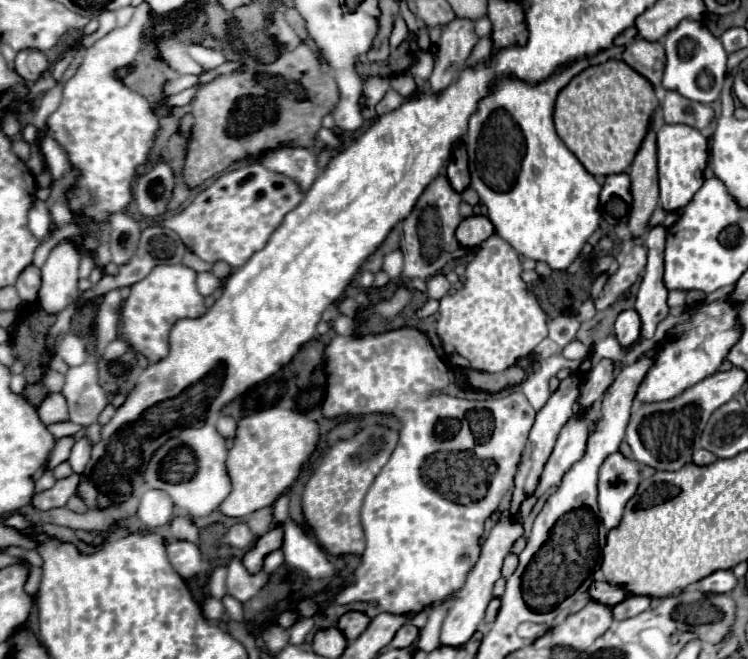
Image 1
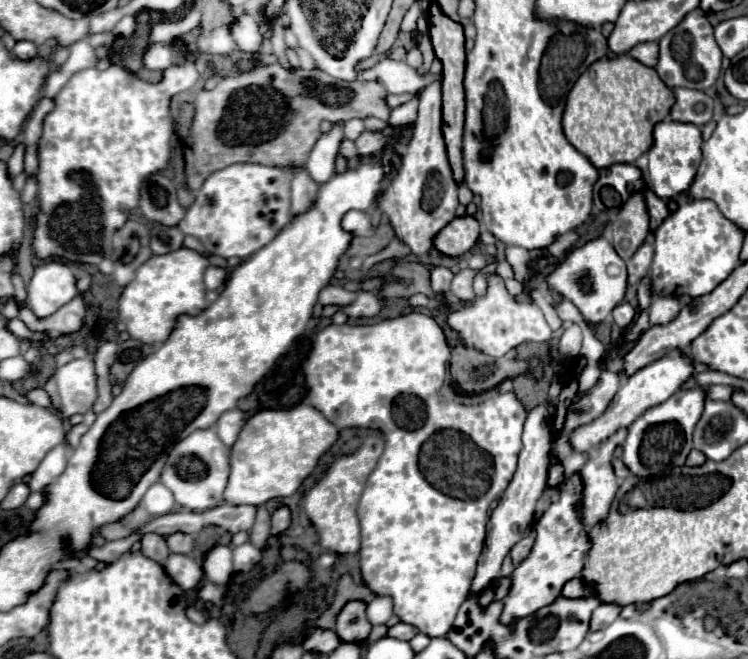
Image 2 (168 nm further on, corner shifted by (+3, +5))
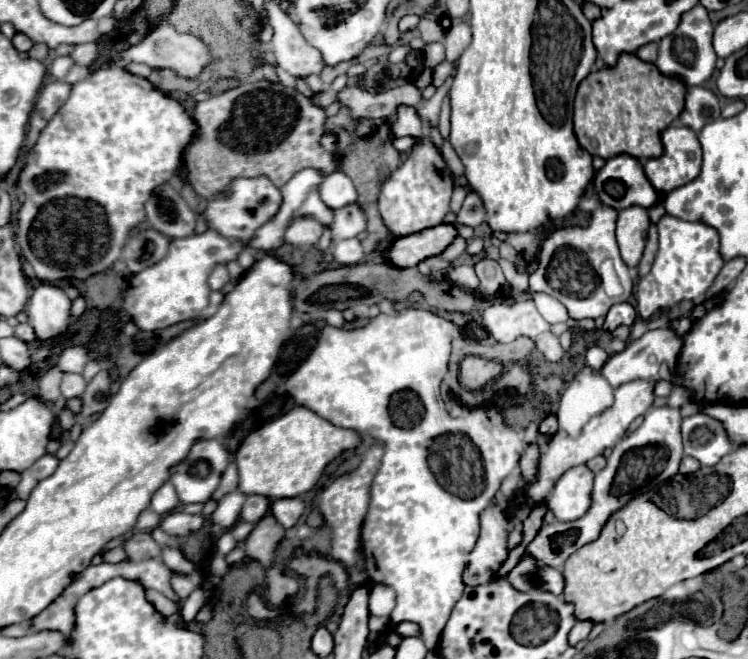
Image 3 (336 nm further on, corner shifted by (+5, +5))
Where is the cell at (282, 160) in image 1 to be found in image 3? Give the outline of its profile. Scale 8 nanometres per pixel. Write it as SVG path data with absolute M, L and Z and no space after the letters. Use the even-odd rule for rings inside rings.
M298 218L286 230L286 242L292 246L316 246L322 236L322 226L312 218Z

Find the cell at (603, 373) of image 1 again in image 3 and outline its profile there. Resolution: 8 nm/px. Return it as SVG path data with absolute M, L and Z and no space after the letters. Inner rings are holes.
M620 154L606 160L604 168L594 177L598 200L614 208L628 208L634 204L644 208L654 206L658 202L658 192L652 188L648 178L644 184L636 178L640 172L642 164L634 156Z

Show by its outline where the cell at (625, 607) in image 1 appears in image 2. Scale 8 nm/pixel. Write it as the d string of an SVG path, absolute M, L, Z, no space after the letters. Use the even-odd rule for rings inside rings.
M600 604L594 614L592 614L592 620L590 620L590 630L602 630L606 628L608 624L612 624L622 612L622 606L618 604Z

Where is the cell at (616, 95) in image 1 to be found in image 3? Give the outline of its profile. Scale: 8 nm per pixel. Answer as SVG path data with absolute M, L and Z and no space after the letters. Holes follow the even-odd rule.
M622 54L616 68L590 72L588 78L580 82L574 100L576 138L584 150L604 160L618 154L630 154L642 162L648 158L656 158L664 152L660 132L680 116L680 112L684 110L684 96L686 96L686 84L682 80L676 80L676 76L664 76L654 64L640 60L636 54Z

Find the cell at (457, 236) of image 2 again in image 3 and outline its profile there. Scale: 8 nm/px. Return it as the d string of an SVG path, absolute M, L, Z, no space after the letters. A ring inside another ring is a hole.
M452 224L426 228L424 232L416 232L412 236L394 238L382 256L390 264L396 264L396 268L412 268L430 256L438 256L456 234L458 232Z

